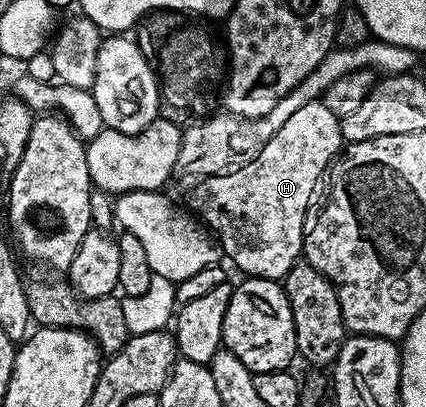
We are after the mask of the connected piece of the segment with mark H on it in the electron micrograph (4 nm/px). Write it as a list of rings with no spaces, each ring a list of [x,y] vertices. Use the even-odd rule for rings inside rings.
[[[323,100],[311,101],[298,107],[298,111],[286,119],[278,135],[274,135],[274,139],[270,139],[270,143],[266,143],[266,147],[262,147],[262,151],[258,151],[256,158],[246,163],[246,167],[197,180],[188,197],[187,208],[215,234],[223,256],[229,257],[241,269],[241,274],[283,282],[285,275],[302,257],[312,192],[341,149],[340,118],[324,105]]]

